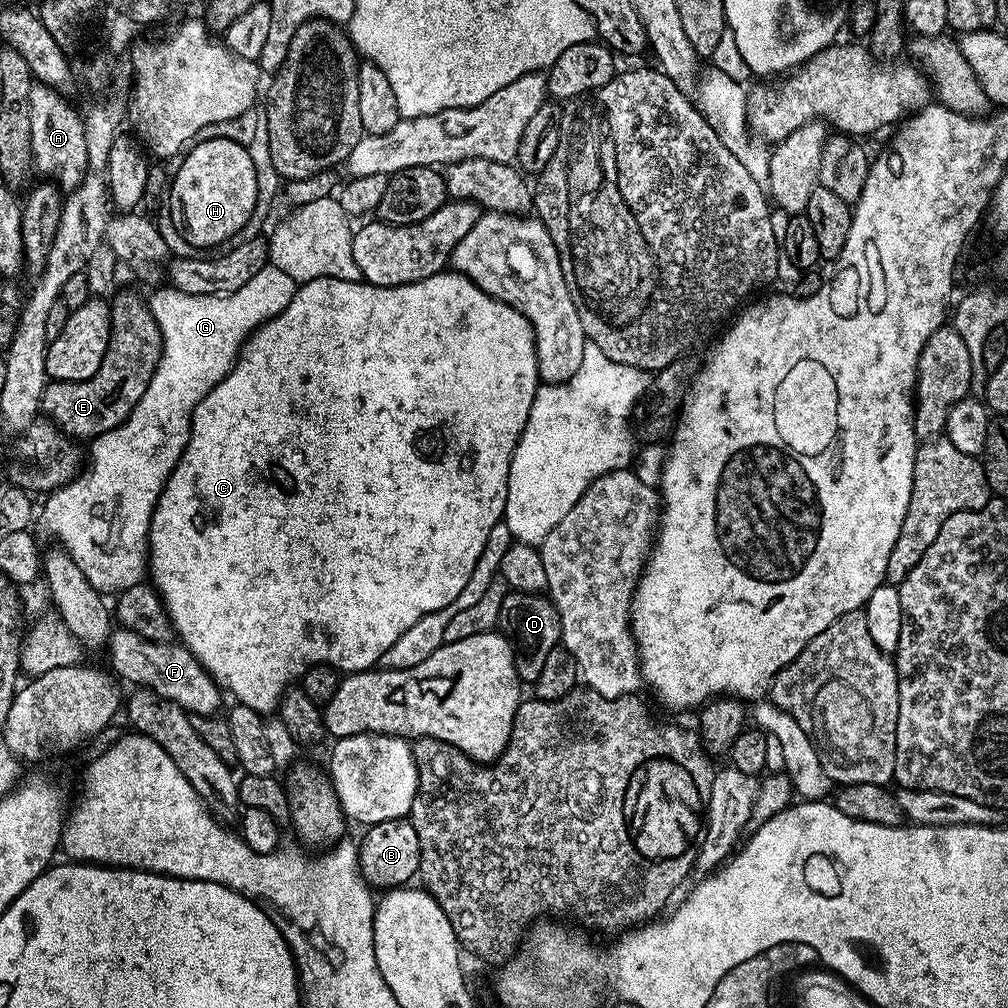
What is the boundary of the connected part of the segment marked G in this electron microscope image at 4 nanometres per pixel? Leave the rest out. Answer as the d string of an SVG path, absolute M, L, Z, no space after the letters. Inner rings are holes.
M265 266L262 270L258 270L258 274L254 274L254 278L250 278L250 282L246 282L246 286L242 286L236 292L227 294L217 294L215 296L203 296L202 294L186 294L180 292L177 288L165 286L157 290L153 296L147 297L148 308L154 314L154 318L160 327L162 334L162 342L164 349L160 355L158 366L154 370L154 374L150 378L150 386L146 386L146 394L142 394L142 398L138 402L138 406L134 406L134 410L130 415L123 420L114 430L110 430L106 434L97 436L91 441L92 461L87 461L86 471L83 474L77 475L76 479L70 484L64 484L61 488L55 489L47 493L44 504L44 524L61 540L63 551L69 552L74 558L74 562L78 562L78 570L82 570L82 574L86 574L86 578L98 589L101 593L119 594L125 592L130 586L141 583L145 579L146 573L150 568L148 559L148 531L150 530L150 522L152 515L156 509L158 498L162 494L162 490L166 486L166 482L170 478L170 474L174 470L174 466L182 458L182 454L188 445L190 438L190 430L192 429L192 415L198 406L198 402L210 391L214 386L218 386L218 382L222 382L222 378L226 378L226 374L232 372L232 367L236 364L236 360L240 357L240 349L248 341L248 337L252 335L256 329L260 328L270 318L274 318L282 310L286 310L286 306L290 306L290 298L294 298L298 284L287 277L280 270Z

